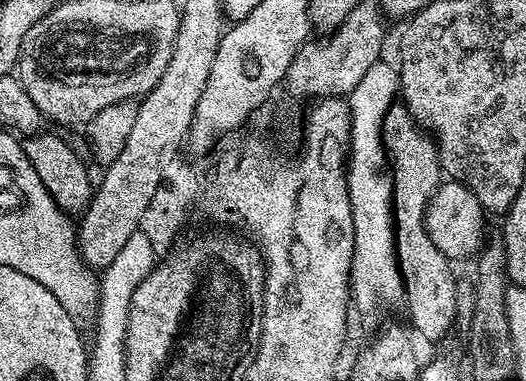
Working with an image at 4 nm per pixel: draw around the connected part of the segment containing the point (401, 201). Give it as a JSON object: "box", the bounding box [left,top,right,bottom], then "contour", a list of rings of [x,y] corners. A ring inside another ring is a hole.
{"box":[383,102,455,340],"contour":[[[402,102],[392,104],[385,114],[383,146],[389,153],[395,247],[399,270],[405,281],[405,305],[411,315],[410,327],[427,340],[443,340],[455,324],[455,280],[451,277],[453,264],[445,254],[441,254],[441,250],[437,250],[433,238],[427,233],[427,207],[445,176],[439,164],[439,146],[434,135],[420,127],[411,109]]]}

